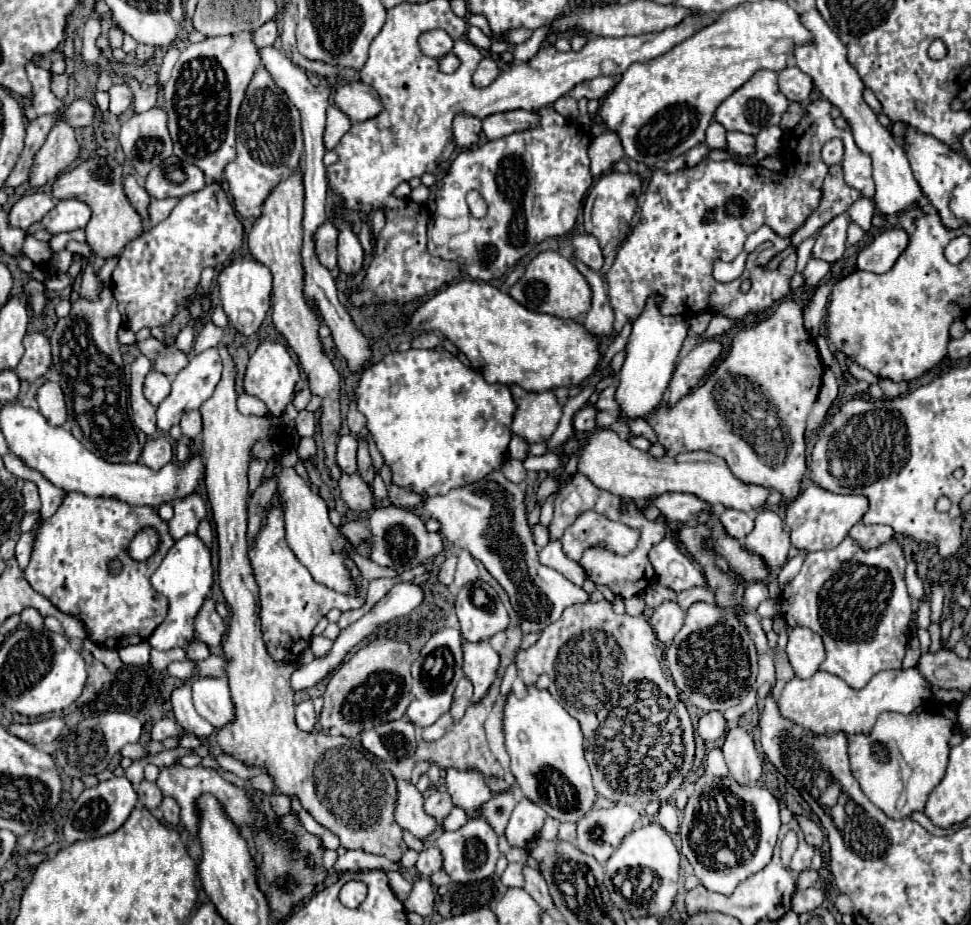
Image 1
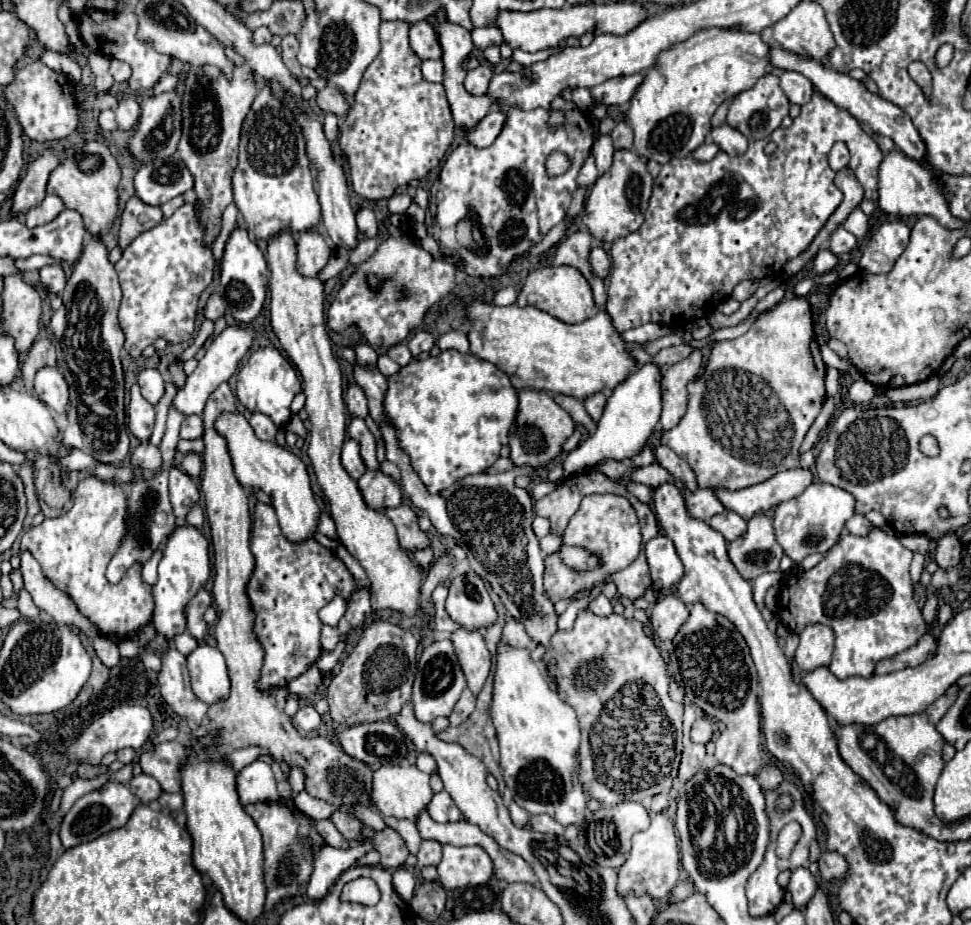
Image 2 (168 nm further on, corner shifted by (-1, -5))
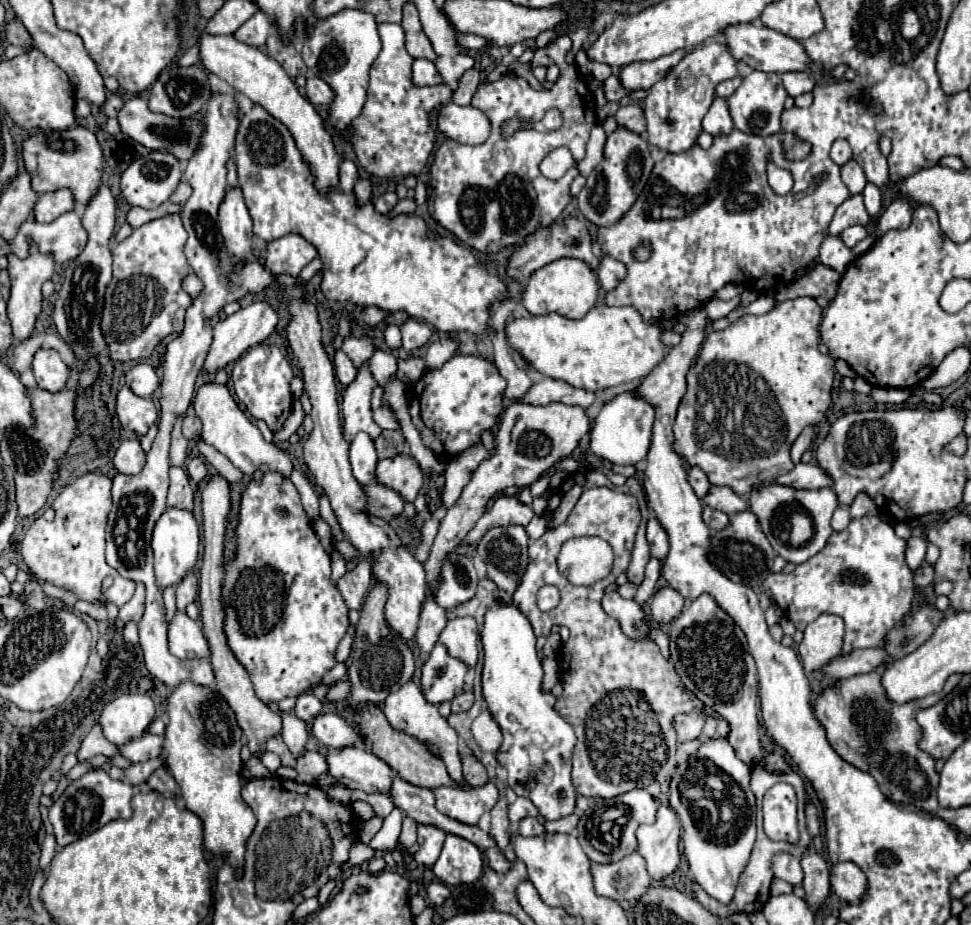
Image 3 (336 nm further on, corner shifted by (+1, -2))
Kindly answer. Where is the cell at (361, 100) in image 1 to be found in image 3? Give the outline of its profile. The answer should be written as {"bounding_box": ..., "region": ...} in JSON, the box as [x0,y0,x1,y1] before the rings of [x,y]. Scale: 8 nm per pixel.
{"bounding_box":[306,78,334,106],"region":[[[310,78],[306,82],[306,96],[316,106],[318,104],[332,104],[332,100],[334,100],[332,88],[324,80],[320,80],[320,78]]]}

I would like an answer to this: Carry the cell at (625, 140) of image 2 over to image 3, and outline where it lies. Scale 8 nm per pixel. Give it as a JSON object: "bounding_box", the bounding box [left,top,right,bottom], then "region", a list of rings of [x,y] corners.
{"bounding_box":[614,106,646,136],"region":[[[622,106],[616,114],[614,114],[618,126],[628,128],[630,132],[636,132],[638,136],[646,132],[644,126],[644,116],[642,116],[642,108],[640,106]]]}

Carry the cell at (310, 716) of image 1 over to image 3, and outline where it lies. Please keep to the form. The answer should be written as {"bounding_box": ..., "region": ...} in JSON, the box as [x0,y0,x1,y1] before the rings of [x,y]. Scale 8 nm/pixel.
{"bounding_box":[294,696,322,722],"region":[[[300,696],[296,706],[294,706],[294,714],[298,718],[302,718],[304,722],[310,722],[312,718],[316,718],[322,710],[322,702],[316,698],[316,696]]]}

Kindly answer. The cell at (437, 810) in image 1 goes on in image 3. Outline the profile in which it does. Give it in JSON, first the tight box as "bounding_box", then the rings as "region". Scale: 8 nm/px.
{"bounding_box":[436,782,498,824],"region":[[[492,782],[480,786],[480,788],[436,788],[436,808],[464,824],[476,824],[484,812],[490,812],[496,806],[498,790]]]}

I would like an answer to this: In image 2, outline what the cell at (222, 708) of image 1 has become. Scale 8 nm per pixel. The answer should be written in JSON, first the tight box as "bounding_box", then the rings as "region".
{"bounding_box":[186,641,230,705],"region":[[[198,641],[198,647],[186,657],[186,665],[190,671],[194,693],[204,703],[210,705],[214,703],[214,699],[222,699],[222,695],[230,691],[224,655],[206,641]]]}

